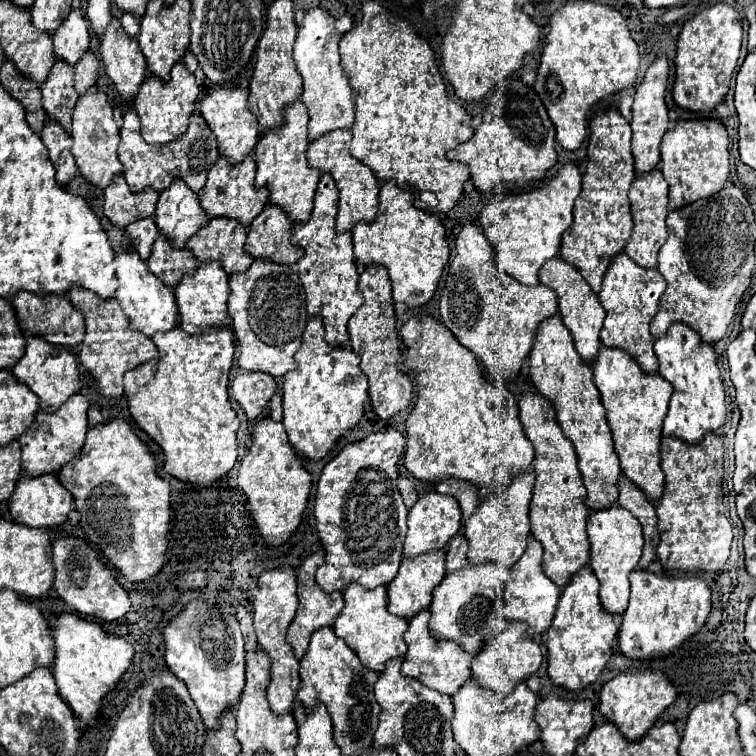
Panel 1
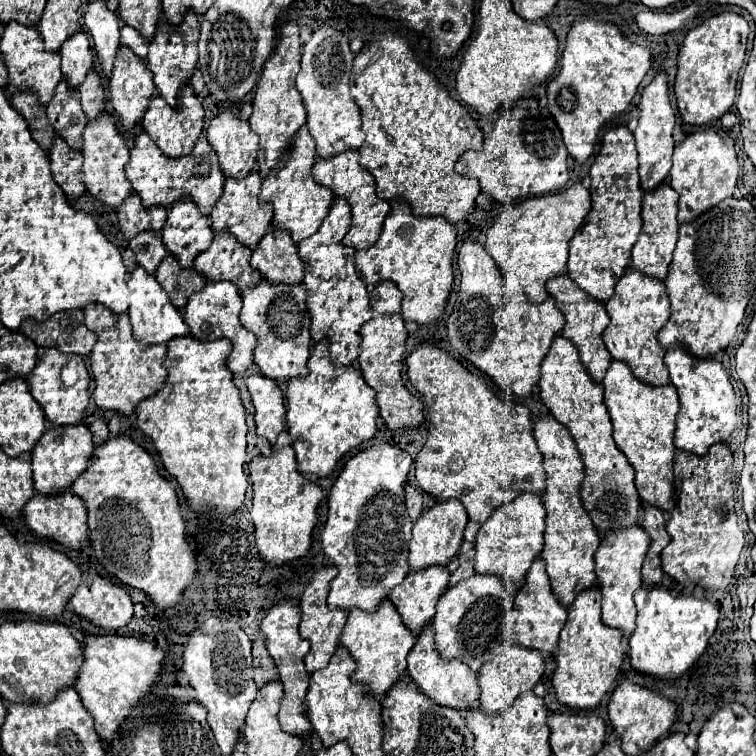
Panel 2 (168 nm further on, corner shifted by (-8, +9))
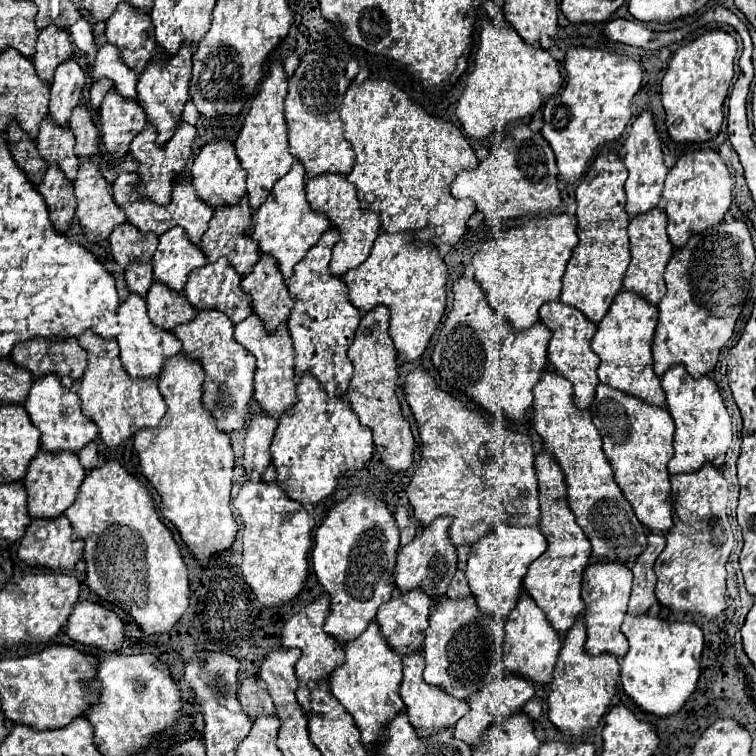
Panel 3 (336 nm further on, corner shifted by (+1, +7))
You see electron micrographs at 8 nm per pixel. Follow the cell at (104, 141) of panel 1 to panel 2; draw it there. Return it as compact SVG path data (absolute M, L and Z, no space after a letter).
M104 113L102 117L96 117L94 121L90 121L84 129L84 147L82 147L82 155L84 155L84 165L82 165L82 181L86 185L86 191L96 197L98 201L102 201L104 205L118 209L126 197L132 195L132 185L128 183L126 175L124 175L124 165L128 163L128 147L124 145L122 135L118 133L116 127L116 119L108 113Z

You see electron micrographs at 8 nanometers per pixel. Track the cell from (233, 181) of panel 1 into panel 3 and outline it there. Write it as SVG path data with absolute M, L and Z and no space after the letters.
M241 197L239 203L235 205L227 205L227 207L217 207L215 215L209 223L207 233L203 233L201 239L201 249L207 255L209 261L217 261L219 257L229 257L231 265L235 265L235 269L239 271L239 275L245 275L251 271L251 267L259 261L259 247L255 245L255 241L251 239L251 209L249 209L249 199Z

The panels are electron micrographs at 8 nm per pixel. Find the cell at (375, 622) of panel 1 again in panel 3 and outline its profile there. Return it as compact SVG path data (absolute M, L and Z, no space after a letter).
M375 621L369 623L359 639L351 639L349 643L345 643L343 649L345 663L335 667L335 671L329 675L331 691L339 699L339 703L353 715L363 743L371 747L377 739L377 731L385 725L385 721L391 721L405 707L399 695L399 685L403 677L401 655L393 647L389 647Z

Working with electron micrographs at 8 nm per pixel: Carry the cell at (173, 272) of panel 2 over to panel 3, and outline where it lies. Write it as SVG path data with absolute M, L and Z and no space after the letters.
M153 281L147 293L147 311L151 321L163 329L173 329L179 323L187 323L197 313L197 309L187 301L183 293L175 293L159 281Z

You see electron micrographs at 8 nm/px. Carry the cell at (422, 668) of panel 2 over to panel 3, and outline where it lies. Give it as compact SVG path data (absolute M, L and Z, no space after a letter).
M415 651L415 653L403 657L401 699L407 707L407 715L409 715L411 725L419 731L419 737L427 737L427 735L437 733L439 729L453 727L469 711L467 701L459 701L457 697L451 697L449 693L443 693L443 689L435 689L435 685L427 685L423 681L423 653L421 651Z

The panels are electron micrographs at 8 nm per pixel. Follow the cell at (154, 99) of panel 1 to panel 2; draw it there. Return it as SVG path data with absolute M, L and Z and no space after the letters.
M190 85L182 87L178 101L180 101L178 109L172 109L162 97L154 97L152 107L148 109L148 113L142 119L142 129L150 135L150 139L156 143L156 147L172 159L192 153L196 141L202 135L202 125L204 125L204 107L200 103L200 99L194 95Z

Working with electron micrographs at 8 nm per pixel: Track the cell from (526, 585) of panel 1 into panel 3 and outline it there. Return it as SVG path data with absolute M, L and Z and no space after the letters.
M521 591L515 609L505 619L505 641L501 649L503 649L503 665L507 671L519 673L525 679L531 679L537 683L551 681L557 653L561 649L561 635L555 633L545 613L537 607L537 603L525 591Z

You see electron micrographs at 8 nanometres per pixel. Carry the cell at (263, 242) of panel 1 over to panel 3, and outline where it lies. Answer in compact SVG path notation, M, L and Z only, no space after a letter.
M261 253L259 263L253 265L251 273L243 275L241 287L251 295L253 311L263 319L267 329L275 329L275 325L289 319L293 299L275 257Z

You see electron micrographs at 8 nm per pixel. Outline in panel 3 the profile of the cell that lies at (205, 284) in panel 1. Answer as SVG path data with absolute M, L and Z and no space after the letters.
M213 309L197 311L197 317L189 323L177 325L173 333L183 343L183 353L199 359L205 369L205 383L203 383L203 405L213 413L217 419L217 427L225 433L245 429L245 421L249 419L251 399L253 399L253 373L255 373L255 357L243 349L233 339L233 323L231 319Z

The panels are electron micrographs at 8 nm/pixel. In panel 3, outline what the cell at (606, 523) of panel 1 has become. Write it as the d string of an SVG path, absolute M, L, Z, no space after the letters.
M599 561L583 571L583 601L587 623L587 651L591 655L615 653L623 657L627 653L627 639L621 633L621 621L627 615L627 601L631 593L633 573L627 561Z

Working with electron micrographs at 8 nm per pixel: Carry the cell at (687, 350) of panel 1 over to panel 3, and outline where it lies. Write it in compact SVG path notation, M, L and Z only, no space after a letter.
M675 365L667 369L667 373L663 373L661 387L667 395L667 409L675 421L675 455L667 465L669 473L693 473L703 463L713 461L717 455L729 449L733 439L733 425L721 399L719 387L711 377L703 375L699 379L693 379L683 365Z

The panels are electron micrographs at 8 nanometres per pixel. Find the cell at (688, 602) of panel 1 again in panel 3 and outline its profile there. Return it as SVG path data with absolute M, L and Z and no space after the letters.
M627 615L621 625L629 641L629 651L619 659L621 685L625 693L647 713L667 717L677 713L699 679L699 661L703 653L703 631L697 623L669 621L645 615Z

